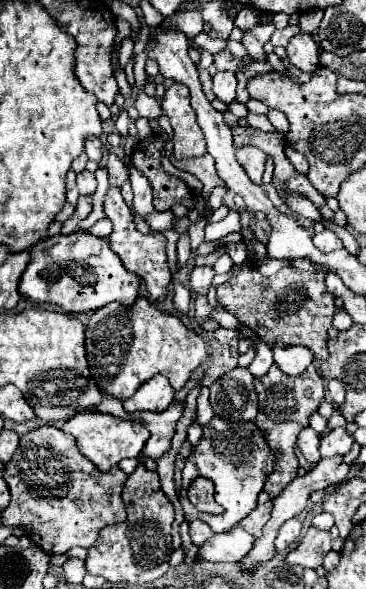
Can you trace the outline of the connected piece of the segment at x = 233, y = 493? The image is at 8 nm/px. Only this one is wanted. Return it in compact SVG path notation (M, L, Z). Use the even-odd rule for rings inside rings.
M214 417L210 421L210 425L204 427L204 437L192 449L192 455L186 459L186 465L182 469L182 489L180 489L178 497L184 507L186 521L202 519L212 527L214 533L228 531L240 519L244 519L252 509L256 509L258 493L262 491L266 477L272 473L272 467L274 467L274 453L268 449L262 431L254 423L226 423L218 417ZM196 477L206 477L206 479L214 481L216 503L226 509L222 515L200 513L188 501L186 489L190 487L190 483Z

